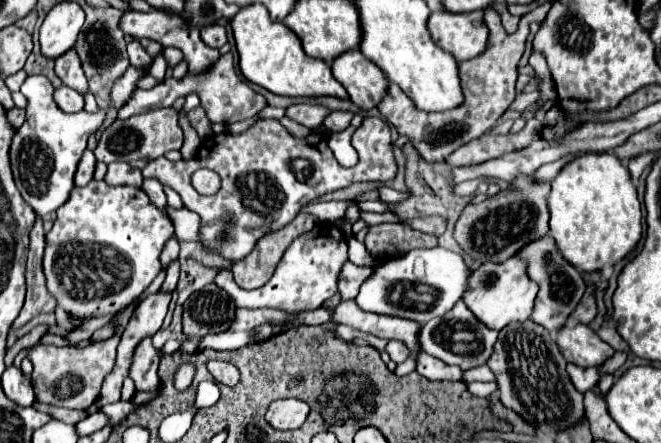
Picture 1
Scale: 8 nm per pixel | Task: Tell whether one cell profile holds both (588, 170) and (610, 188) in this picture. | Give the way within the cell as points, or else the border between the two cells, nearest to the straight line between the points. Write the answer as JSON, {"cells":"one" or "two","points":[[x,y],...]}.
{"cells":"one","points":[[599,179]]}

